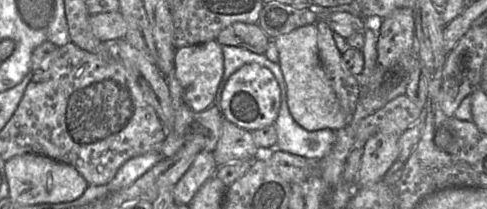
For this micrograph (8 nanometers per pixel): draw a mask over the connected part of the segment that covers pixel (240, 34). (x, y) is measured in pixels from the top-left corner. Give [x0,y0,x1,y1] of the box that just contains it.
[216,22,270,55]

